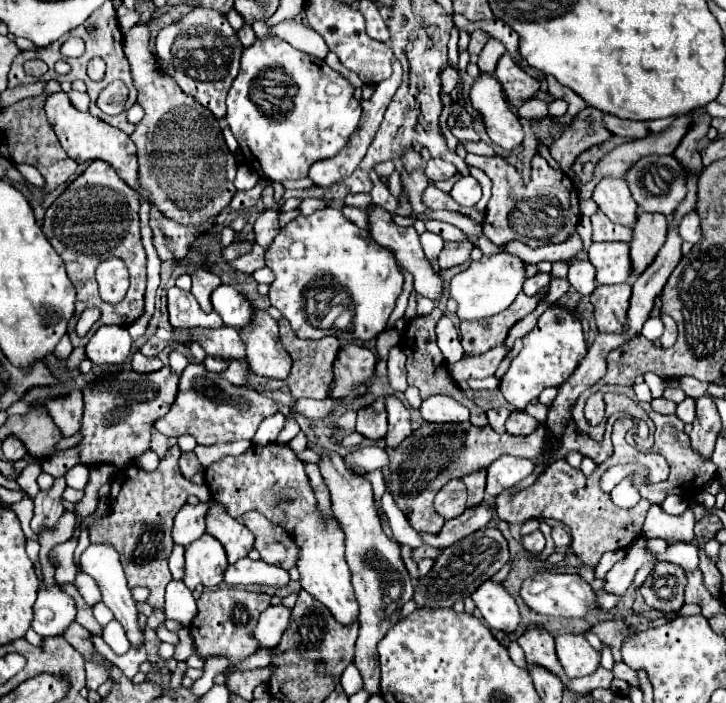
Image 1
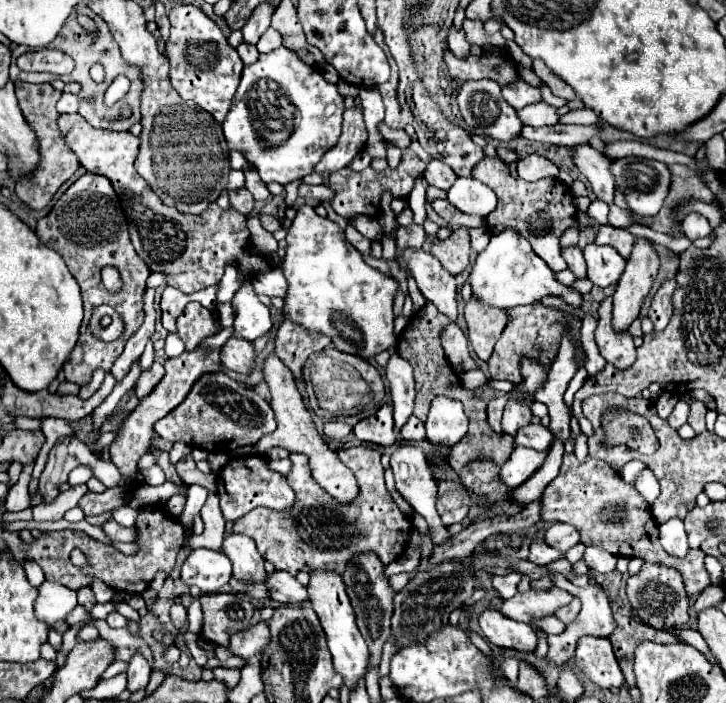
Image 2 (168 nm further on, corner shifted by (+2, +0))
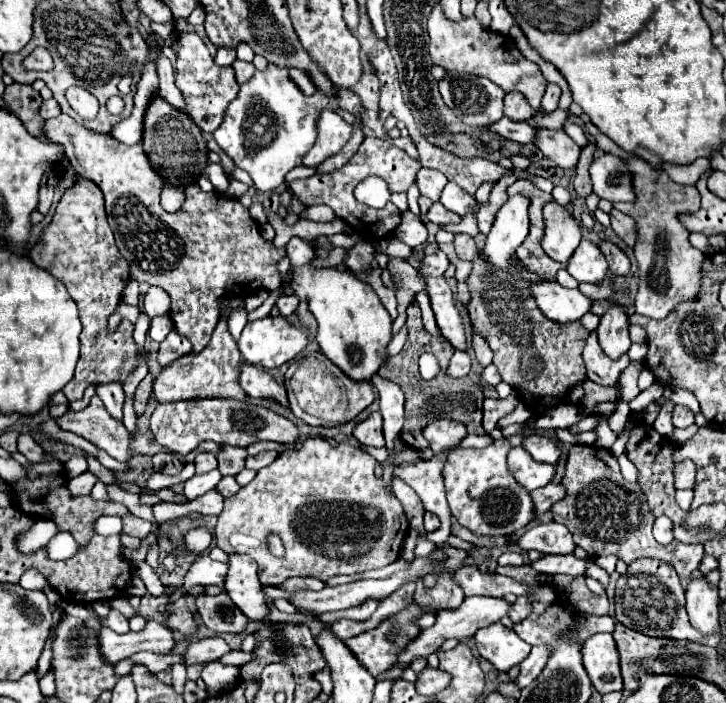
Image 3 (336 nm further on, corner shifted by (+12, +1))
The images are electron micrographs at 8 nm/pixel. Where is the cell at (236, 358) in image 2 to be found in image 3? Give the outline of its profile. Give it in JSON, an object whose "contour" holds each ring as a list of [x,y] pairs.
{"contour":[[[242,363],[240,367],[240,385],[244,391],[254,399],[274,399],[276,403],[288,407],[286,389],[274,381],[272,375],[268,375],[264,369]]]}

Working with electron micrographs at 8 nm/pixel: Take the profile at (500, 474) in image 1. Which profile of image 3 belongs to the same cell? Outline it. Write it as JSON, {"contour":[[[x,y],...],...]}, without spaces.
{"contour":[[[514,447],[508,455],[508,467],[514,473],[516,481],[528,491],[540,489],[552,481],[556,475],[556,467],[548,463],[538,463],[530,457],[524,447]]]}

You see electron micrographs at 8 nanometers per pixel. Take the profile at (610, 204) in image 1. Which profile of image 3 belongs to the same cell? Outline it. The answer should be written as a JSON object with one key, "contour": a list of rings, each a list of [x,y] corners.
{"contour":[[[536,127],[534,145],[562,169],[574,169],[580,157],[580,147],[564,133]]]}

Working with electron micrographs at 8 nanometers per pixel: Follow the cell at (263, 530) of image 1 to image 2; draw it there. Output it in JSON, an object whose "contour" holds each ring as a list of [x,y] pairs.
{"contour":[[[354,446],[339,448],[337,454],[342,463],[352,470],[360,486],[360,496],[350,506],[342,506],[328,492],[324,492],[310,474],[306,454],[294,452],[290,454],[292,472],[286,476],[286,480],[296,492],[296,504],[284,512],[254,508],[234,522],[234,532],[254,538],[258,552],[264,556],[264,560],[272,562],[276,570],[288,570],[292,576],[296,576],[300,570],[310,572],[314,568],[332,568],[336,572],[344,572],[348,560],[368,550],[374,550],[384,564],[402,556],[406,544],[404,520],[406,536],[412,530],[412,522],[402,516],[384,486],[380,452],[370,446]]]}

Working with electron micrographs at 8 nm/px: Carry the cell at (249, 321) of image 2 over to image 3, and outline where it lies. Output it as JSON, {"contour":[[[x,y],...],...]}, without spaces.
{"contour":[[[264,317],[248,323],[238,341],[242,361],[248,365],[260,365],[264,369],[274,369],[292,361],[306,349],[306,345],[308,345],[308,335],[302,329],[288,323],[284,317]]]}

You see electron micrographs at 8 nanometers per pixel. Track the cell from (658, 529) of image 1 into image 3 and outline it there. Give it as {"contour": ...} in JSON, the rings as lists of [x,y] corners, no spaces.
{"contour":[[[622,453],[622,455],[618,457],[618,463],[620,463],[620,469],[622,469],[624,479],[626,479],[626,481],[630,481],[630,483],[636,483],[636,481],[638,481],[638,473],[636,473],[634,463],[626,457],[626,453]]]}

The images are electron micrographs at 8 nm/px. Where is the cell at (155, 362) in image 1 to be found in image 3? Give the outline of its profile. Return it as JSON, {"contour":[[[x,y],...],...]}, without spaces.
{"contour":[[[146,375],[142,379],[142,383],[138,385],[138,389],[136,389],[136,395],[134,395],[134,411],[136,411],[138,417],[146,411],[146,405],[150,401],[150,395],[152,395],[152,377]]]}

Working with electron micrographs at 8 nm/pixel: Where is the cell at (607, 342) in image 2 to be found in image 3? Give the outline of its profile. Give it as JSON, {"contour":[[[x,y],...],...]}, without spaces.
{"contour":[[[592,333],[586,341],[586,347],[582,351],[586,375],[590,381],[606,387],[616,387],[622,371],[630,365],[628,355],[622,355],[618,361],[608,361],[608,357],[602,353],[596,333]]]}

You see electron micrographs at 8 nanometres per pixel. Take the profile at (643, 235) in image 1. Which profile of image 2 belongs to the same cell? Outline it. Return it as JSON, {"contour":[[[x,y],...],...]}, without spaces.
{"contour":[[[636,238],[634,250],[632,250],[630,258],[626,260],[626,270],[624,270],[622,278],[618,280],[616,292],[612,296],[612,300],[614,300],[614,330],[626,330],[632,324],[632,320],[638,318],[640,306],[652,288],[654,276],[658,274],[658,266],[660,266],[660,260],[658,260],[658,254],[654,250],[654,244],[646,238]]]}

